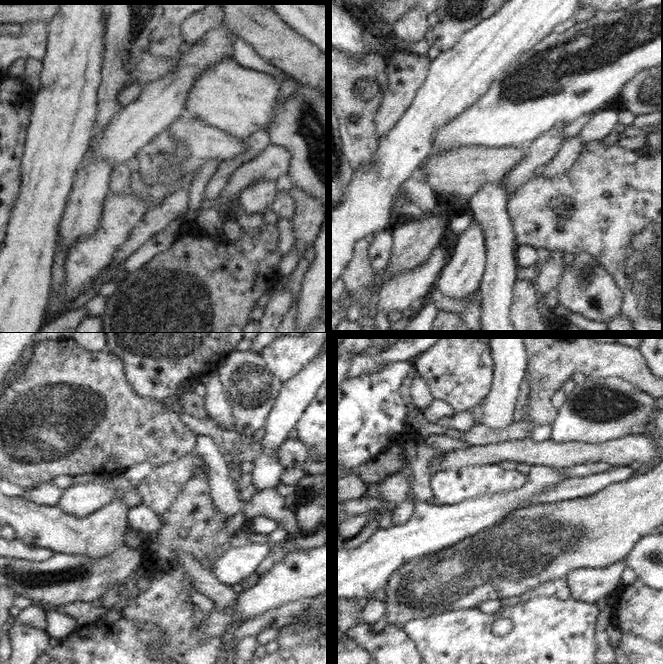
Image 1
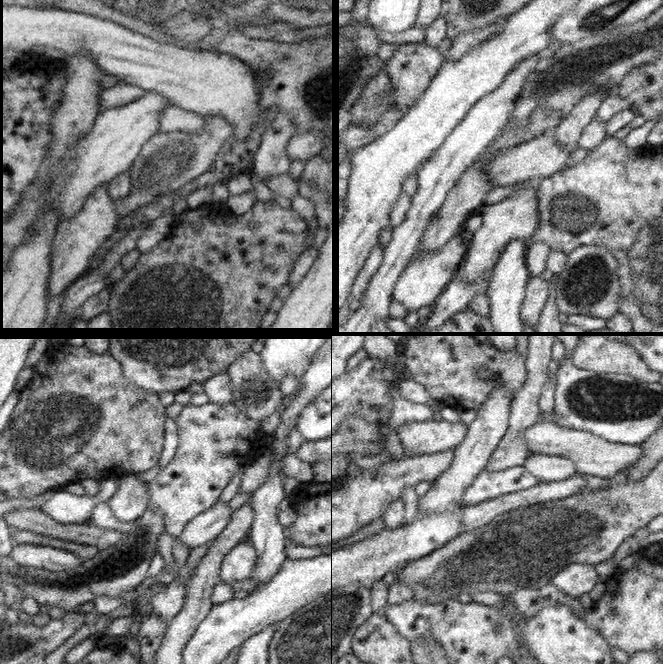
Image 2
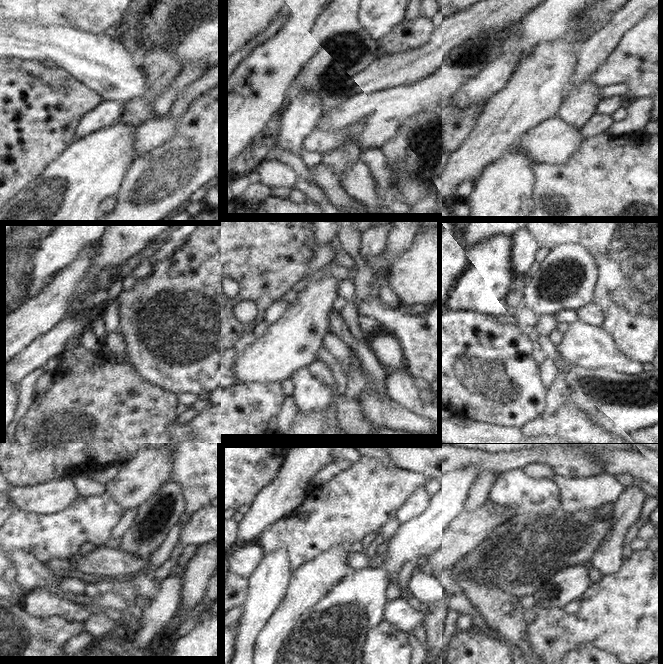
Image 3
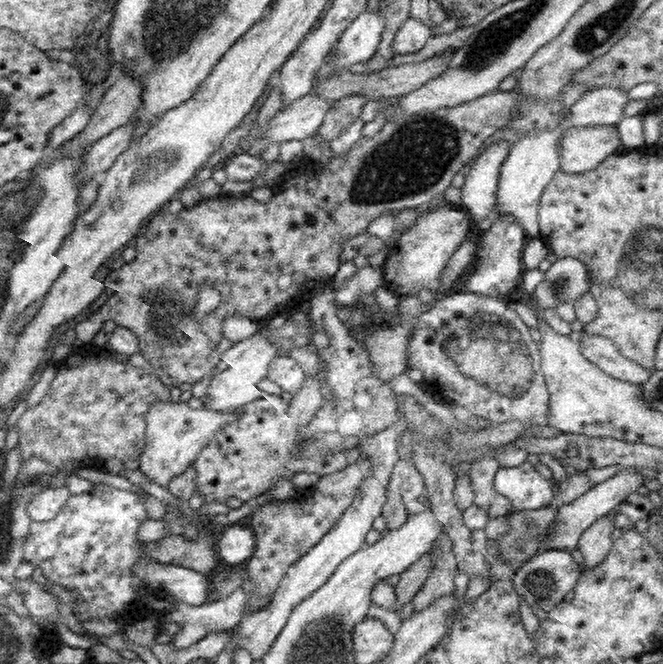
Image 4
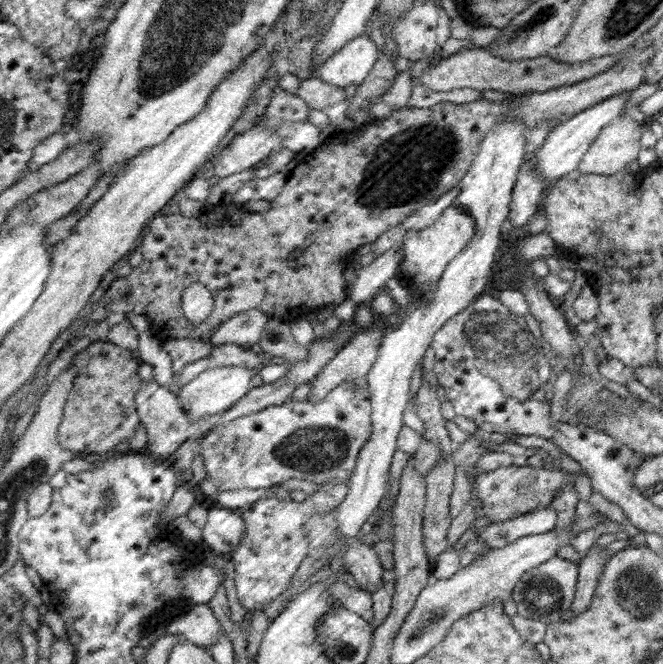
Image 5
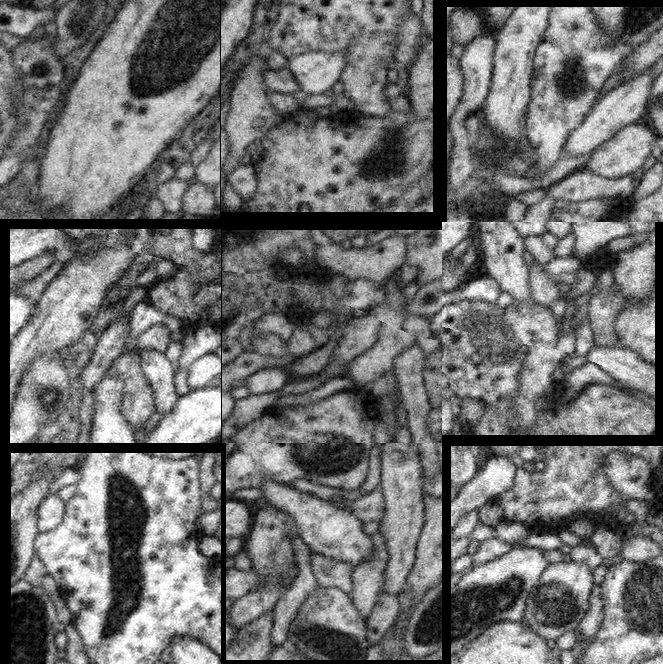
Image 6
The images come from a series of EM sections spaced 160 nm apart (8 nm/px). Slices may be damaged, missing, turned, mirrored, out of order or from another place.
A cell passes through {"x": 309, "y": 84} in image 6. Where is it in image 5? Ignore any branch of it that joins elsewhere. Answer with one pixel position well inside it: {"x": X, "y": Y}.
{"x": 350, "y": 66}

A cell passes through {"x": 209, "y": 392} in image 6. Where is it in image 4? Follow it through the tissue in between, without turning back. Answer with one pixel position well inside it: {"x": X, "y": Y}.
{"x": 246, "y": 363}

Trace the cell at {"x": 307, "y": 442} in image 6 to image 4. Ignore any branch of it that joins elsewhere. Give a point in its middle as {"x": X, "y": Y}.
{"x": 263, "y": 444}

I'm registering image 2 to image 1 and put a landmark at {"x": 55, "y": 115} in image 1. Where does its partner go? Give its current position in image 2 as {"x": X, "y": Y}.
{"x": 64, "y": 105}

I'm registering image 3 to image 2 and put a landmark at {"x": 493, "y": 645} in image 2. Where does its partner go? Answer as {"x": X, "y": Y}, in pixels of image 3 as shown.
{"x": 494, "y": 649}

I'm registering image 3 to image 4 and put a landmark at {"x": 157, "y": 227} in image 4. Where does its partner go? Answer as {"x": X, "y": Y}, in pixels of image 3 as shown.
{"x": 176, "y": 242}

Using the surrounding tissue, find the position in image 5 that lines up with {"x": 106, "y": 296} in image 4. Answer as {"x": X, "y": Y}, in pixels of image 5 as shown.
{"x": 99, "y": 292}

